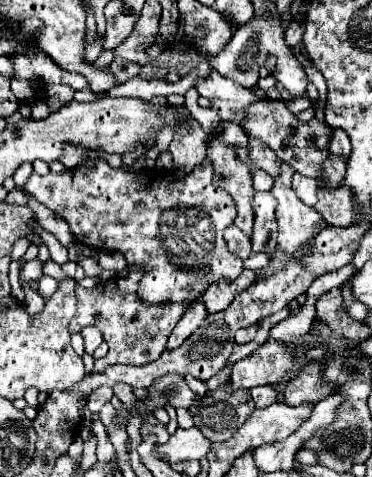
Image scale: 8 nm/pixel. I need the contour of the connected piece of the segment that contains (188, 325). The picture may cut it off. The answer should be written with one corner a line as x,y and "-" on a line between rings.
202,300
192,302
192,304
188,306
188,310
184,312
184,316
180,318
180,322
176,324
176,328
172,330
172,334
170,334
166,346
168,346
170,350
172,350
172,348
178,348
178,346
188,338
188,334
192,334
192,332
200,326
200,322
204,322
204,318
206,318
206,308
204,308

